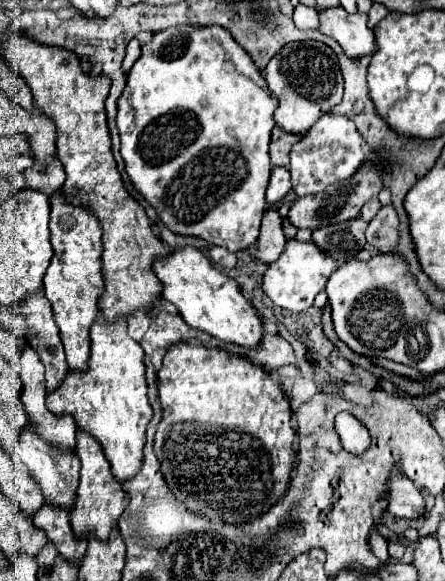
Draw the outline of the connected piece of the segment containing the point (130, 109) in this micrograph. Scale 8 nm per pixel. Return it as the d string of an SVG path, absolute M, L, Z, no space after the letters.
M174 26L164 32L156 32L152 42L142 46L140 58L134 62L132 70L128 72L128 82L126 90L118 100L118 130L120 130L120 140L122 140L122 158L126 162L126 172L134 184L134 188L156 208L160 220L176 234L182 236L198 236L206 240L208 244L214 246L224 246L230 252L240 252L252 246L258 240L260 234L260 220L266 210L266 186L272 170L270 162L270 130L276 126L272 116L276 110L278 102L272 92L266 88L266 80L262 78L260 70L252 66L252 60L248 58L246 50L236 44L236 40L220 26Z

